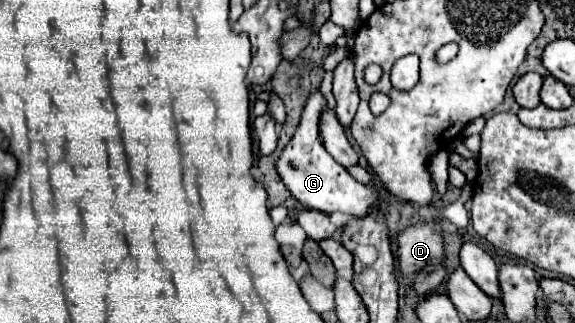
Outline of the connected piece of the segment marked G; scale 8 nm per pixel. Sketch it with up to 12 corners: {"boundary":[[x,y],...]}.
{"boundary":[[322,94],[276,160],[292,198],[320,212],[364,216],[378,192],[322,146]]}

